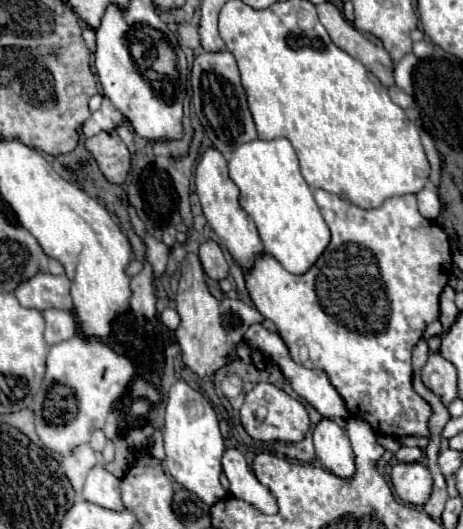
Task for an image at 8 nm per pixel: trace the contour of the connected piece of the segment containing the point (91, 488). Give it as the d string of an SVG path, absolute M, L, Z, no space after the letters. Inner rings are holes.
M101 464L93 466L85 486L81 490L81 498L93 504L99 504L109 510L123 510L121 492L119 492L119 478L115 478L111 472L107 472Z

